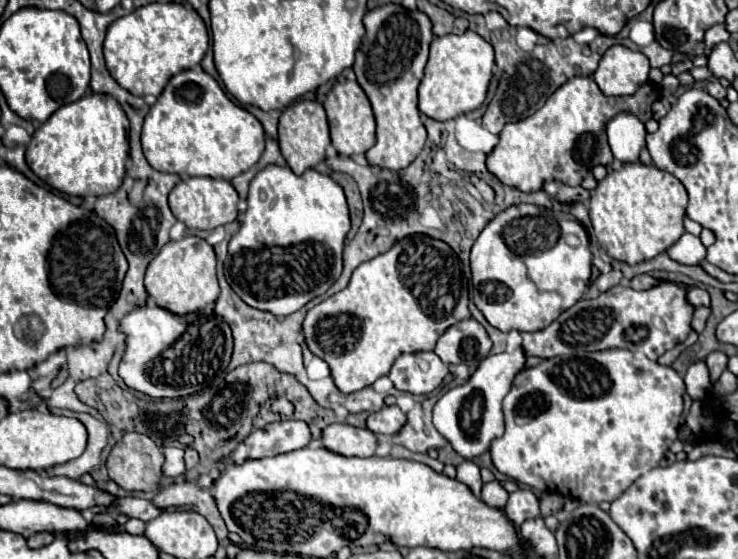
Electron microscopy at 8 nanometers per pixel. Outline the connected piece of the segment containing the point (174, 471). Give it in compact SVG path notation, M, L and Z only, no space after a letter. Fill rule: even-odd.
M162 448L162 454L164 454L164 466L162 466L164 476L178 478L186 470L184 452L180 448Z

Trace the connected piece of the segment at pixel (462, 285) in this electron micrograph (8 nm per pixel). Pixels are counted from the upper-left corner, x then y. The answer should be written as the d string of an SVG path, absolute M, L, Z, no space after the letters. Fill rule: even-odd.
M414 234L396 242L392 250L360 264L342 292L308 310L302 332L310 352L330 366L336 388L350 394L374 384L380 376L386 376L400 354L434 350L438 336L464 318L470 318L468 282L462 274L458 256L446 242Z

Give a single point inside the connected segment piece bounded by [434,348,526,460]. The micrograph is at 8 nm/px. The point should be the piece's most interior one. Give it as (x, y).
(469, 416)

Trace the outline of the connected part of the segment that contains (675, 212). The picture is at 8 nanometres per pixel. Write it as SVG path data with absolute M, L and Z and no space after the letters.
M634 162L624 164L598 182L590 198L590 220L608 256L626 264L636 264L666 252L686 232L682 224L686 202L688 194L678 178L658 170L654 164L646 166Z

